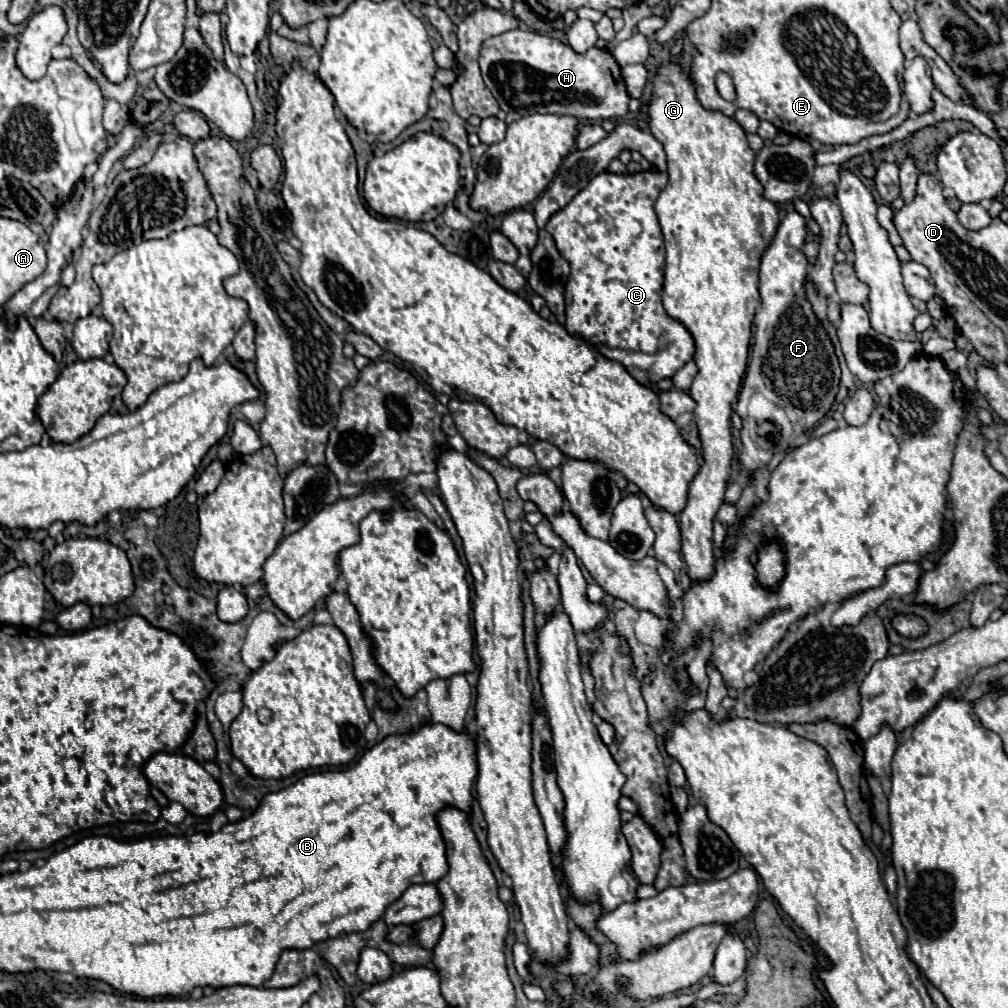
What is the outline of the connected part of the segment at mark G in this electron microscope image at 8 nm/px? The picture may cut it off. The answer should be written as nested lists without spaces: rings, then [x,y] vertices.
[[[675,63],[661,67],[655,77],[655,89],[649,105],[649,129],[653,137],[663,143],[667,153],[669,183],[661,191],[655,211],[663,229],[667,263],[663,269],[663,307],[669,317],[683,323],[695,341],[697,377],[689,389],[689,397],[697,403],[693,415],[701,439],[703,465],[693,477],[687,493],[687,507],[681,511],[681,549],[689,567],[691,579],[709,579],[713,573],[713,519],[723,503],[725,485],[731,473],[733,445],[731,445],[731,411],[737,401],[741,379],[747,367],[751,325],[761,301],[759,297],[759,259],[769,247],[779,225],[777,205],[763,197],[763,187],[753,175],[755,153],[747,145],[741,125],[723,113],[707,111],[695,97],[695,85]]]

